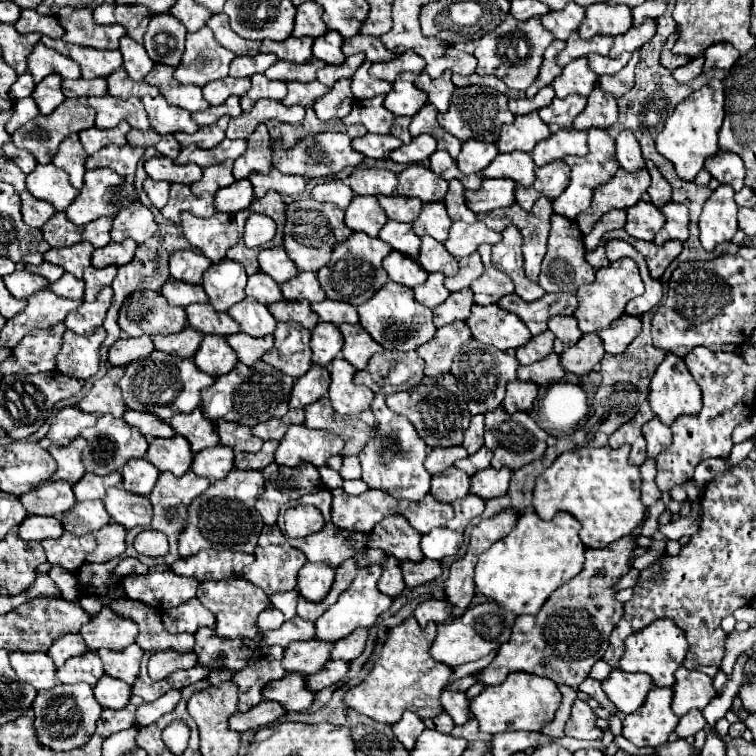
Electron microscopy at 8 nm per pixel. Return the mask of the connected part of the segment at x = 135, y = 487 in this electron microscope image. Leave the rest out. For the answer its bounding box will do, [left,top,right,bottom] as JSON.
[123,459,159,495]

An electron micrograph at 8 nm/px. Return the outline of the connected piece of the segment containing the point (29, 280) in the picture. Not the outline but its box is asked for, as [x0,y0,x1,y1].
[3,269,49,299]

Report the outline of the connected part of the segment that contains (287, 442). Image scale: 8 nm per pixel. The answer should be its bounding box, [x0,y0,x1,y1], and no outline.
[275,425,345,467]

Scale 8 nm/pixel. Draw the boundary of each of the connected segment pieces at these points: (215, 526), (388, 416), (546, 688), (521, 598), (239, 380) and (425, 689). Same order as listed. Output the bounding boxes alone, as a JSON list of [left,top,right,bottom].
[[179,469,265,557],[359,395,431,501],[471,671,561,735],[475,511,585,615],[201,361,293,427],[343,617,453,725]]

